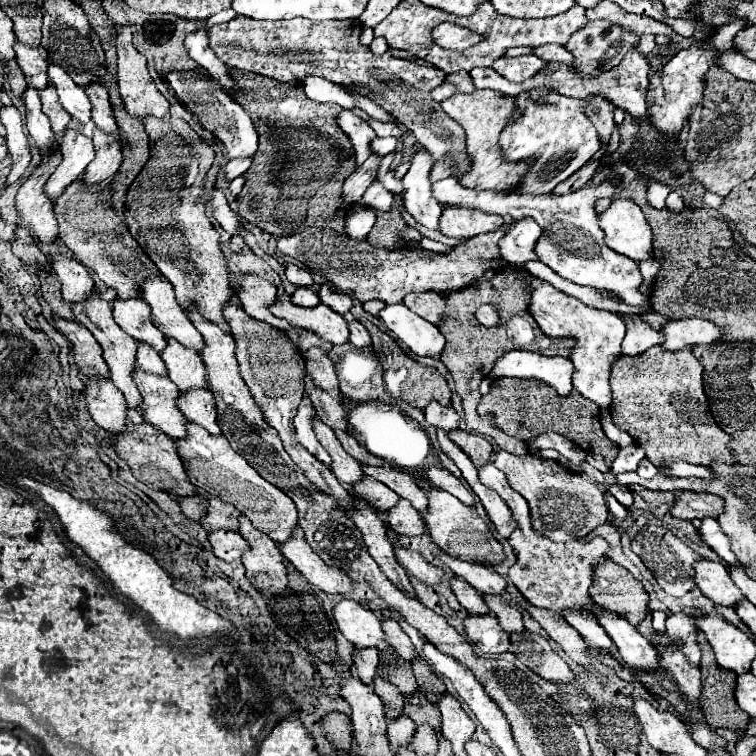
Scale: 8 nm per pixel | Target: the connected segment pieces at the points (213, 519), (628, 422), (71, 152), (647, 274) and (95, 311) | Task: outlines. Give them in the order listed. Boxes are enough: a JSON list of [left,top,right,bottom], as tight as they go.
[[201,495,243,531],[609,347,737,475],[45,125,95,201],[639,259,659,281],[73,291,141,415]]

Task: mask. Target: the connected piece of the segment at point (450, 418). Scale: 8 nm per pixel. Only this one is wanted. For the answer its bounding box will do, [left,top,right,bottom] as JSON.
[425,401,459,431]

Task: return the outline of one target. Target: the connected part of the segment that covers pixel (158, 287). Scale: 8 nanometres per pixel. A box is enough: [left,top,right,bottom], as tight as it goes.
[143,277,205,351]

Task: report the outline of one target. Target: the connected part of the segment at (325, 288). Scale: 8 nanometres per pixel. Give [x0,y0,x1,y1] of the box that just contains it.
[319,283,353,317]

